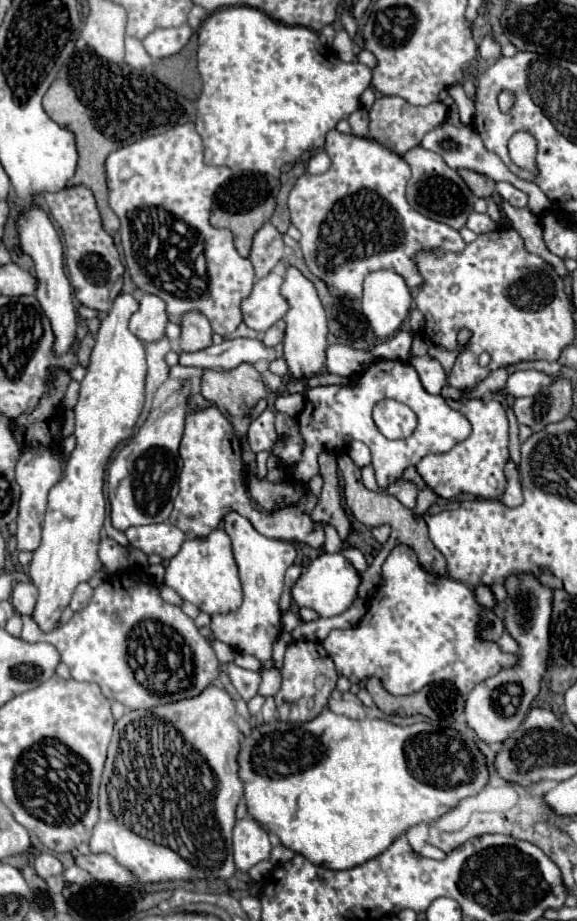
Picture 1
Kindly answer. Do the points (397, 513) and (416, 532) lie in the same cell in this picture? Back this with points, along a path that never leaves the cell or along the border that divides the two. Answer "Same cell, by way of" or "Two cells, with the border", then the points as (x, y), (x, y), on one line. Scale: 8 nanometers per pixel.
Same cell, by way of (409, 519)

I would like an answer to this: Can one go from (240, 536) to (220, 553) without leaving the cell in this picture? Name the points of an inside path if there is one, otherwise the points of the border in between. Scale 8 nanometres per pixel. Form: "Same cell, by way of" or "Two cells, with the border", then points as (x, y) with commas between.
Two cells, with the border (211, 616), (232, 613), (239, 609), (243, 600), (243, 590), (238, 574), (237, 562), (233, 555), (232, 543), (225, 528), (222, 526)

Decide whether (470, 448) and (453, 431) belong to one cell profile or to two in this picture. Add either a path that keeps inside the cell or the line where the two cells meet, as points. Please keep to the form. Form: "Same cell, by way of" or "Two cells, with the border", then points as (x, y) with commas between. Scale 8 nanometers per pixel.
Two cells, with the border (437, 454), (448, 453), (457, 443), (468, 439), (472, 433), (472, 425), (467, 417), (460, 411), (457, 411), (457, 409), (453, 409), (449, 404)

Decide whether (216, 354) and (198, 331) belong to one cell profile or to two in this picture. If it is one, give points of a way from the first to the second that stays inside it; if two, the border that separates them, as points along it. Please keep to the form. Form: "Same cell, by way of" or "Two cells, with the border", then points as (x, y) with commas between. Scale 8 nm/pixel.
Two cells, with the border (180, 352), (194, 353), (197, 351), (202, 351), (203, 349), (207, 349), (207, 347), (211, 347), (211, 345), (214, 345), (216, 342)

